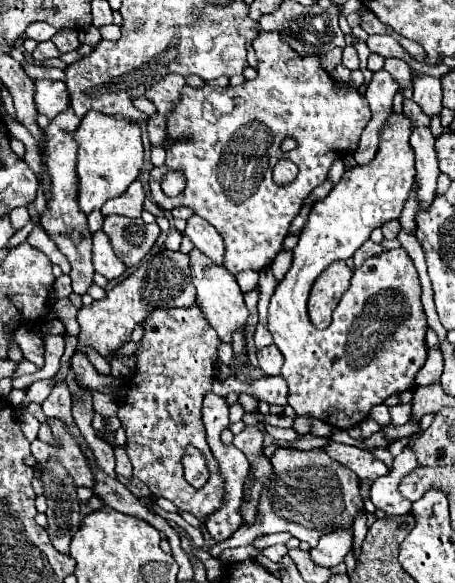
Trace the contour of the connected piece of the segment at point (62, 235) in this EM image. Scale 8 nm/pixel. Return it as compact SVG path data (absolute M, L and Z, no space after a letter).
M72 107L68 111L62 111L62 115L56 115L46 129L42 129L46 141L42 145L44 161L48 175L52 179L50 187L50 199L46 209L40 215L40 225L44 227L46 235L56 243L56 247L66 255L66 259L72 265L70 277L72 277L72 291L78 295L84 295L86 289L92 283L94 267L92 267L92 233L86 223L86 215L78 211L78 175L74 175L74 159L78 145L74 143L74 131L78 129L80 117L74 113Z

